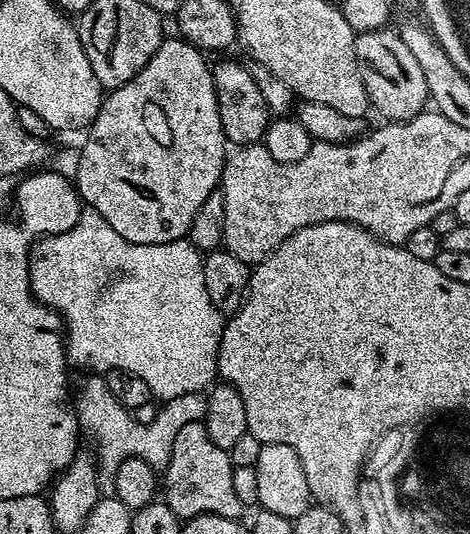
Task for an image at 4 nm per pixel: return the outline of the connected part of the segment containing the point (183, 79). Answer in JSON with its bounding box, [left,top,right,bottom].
[76,36,228,244]

